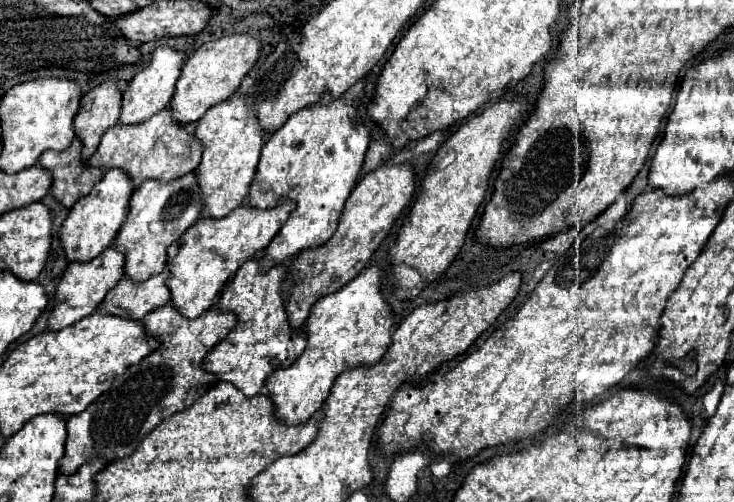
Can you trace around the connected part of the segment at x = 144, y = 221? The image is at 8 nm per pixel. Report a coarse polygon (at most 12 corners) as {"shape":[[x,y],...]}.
{"shape":[[196,173],[144,181],[116,247],[126,277],[166,269],[166,249],[200,219]]}

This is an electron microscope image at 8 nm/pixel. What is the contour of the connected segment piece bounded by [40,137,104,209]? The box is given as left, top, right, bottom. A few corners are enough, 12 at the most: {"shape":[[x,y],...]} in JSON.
{"shape":[[82,141],[44,151],[52,193],[68,209],[104,177],[82,161]]}

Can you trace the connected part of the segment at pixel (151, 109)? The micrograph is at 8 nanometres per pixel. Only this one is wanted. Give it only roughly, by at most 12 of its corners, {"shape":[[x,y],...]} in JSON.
{"shape":[[156,47],[124,91],[120,123],[142,123],[174,97],[186,51]]}

